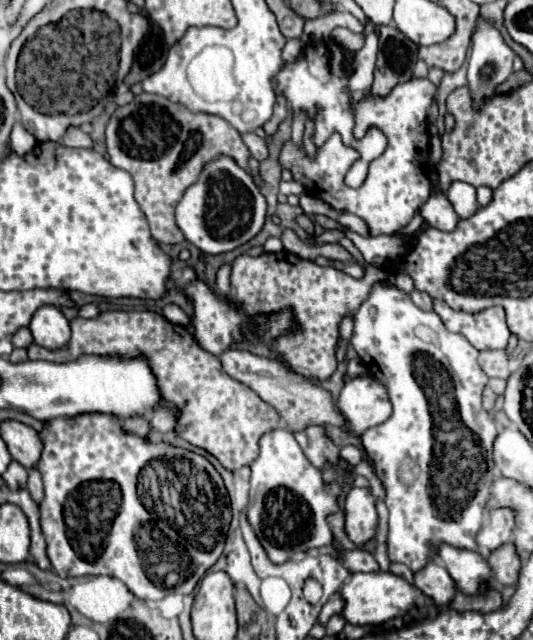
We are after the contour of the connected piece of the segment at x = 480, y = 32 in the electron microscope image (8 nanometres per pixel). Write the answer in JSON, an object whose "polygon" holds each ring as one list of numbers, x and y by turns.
{"polygon":[[478,16,476,30,472,34,472,54,470,54,470,62,468,62,468,82,470,82,468,86,470,86,470,92,476,102,482,102,486,96,496,94,496,86,502,84,512,74,514,56,516,54,510,48,510,44,504,40,500,28,492,20]]}

